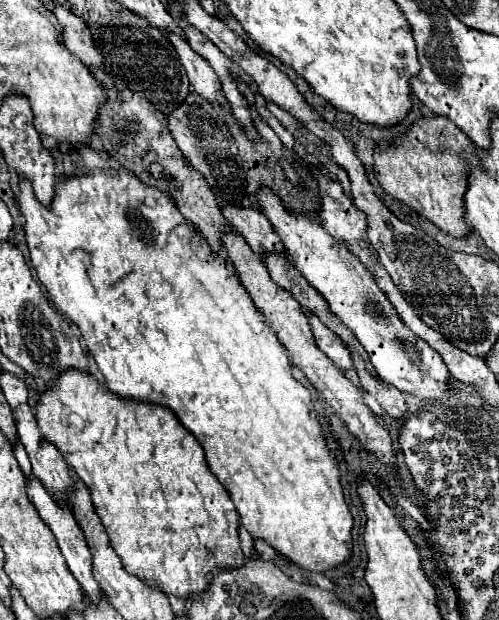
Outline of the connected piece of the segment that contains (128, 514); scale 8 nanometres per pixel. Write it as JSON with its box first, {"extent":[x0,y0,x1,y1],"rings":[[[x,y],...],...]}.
{"extent":[34,370,244,600],"rings":[[[70,370],[54,382],[54,388],[40,394],[34,414],[40,434],[64,454],[68,466],[90,490],[94,510],[128,574],[148,586],[160,586],[166,596],[194,600],[206,590],[212,576],[238,570],[244,564],[236,508],[224,486],[208,470],[202,446],[176,422],[170,410],[122,400],[112,394],[102,380]]]}

